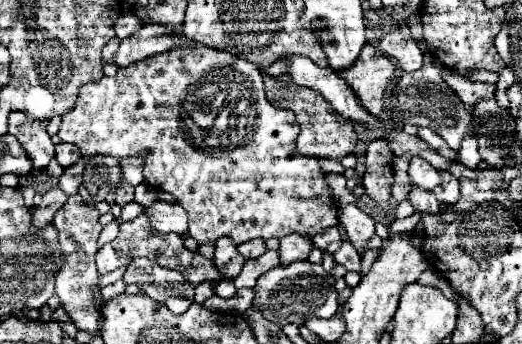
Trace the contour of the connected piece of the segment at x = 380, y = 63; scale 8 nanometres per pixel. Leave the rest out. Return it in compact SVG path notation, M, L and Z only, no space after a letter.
M364 45L364 49L362 49L358 61L356 61L350 69L344 69L344 71L338 73L338 75L342 75L342 79L346 79L346 83L354 89L354 93L360 97L362 105L364 105L366 109L370 109L372 115L382 117L382 115L384 115L384 101L382 101L382 99L384 99L384 93L386 93L386 89L388 89L388 83L396 77L398 67L394 67L394 61L390 61L388 57L384 57L380 51L374 51L374 47Z

